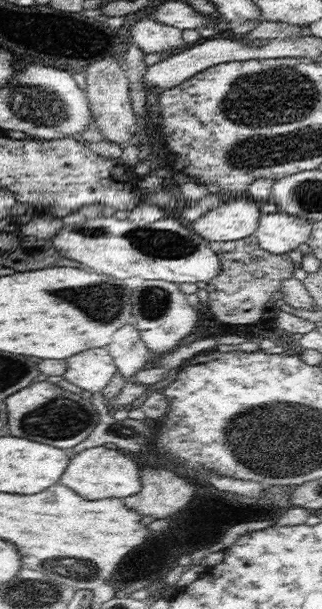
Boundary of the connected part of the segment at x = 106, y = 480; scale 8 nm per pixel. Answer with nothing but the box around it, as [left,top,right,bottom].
[61,447,141,501]

